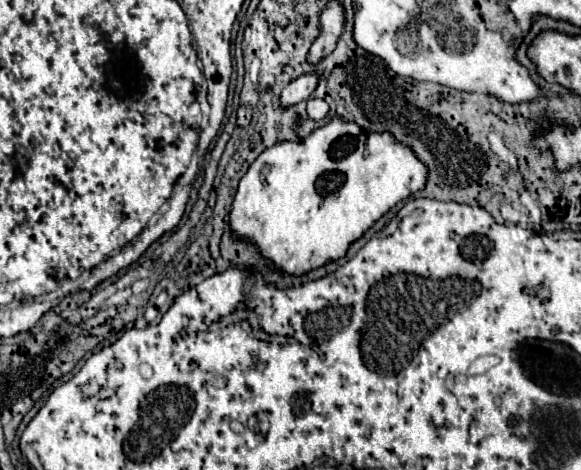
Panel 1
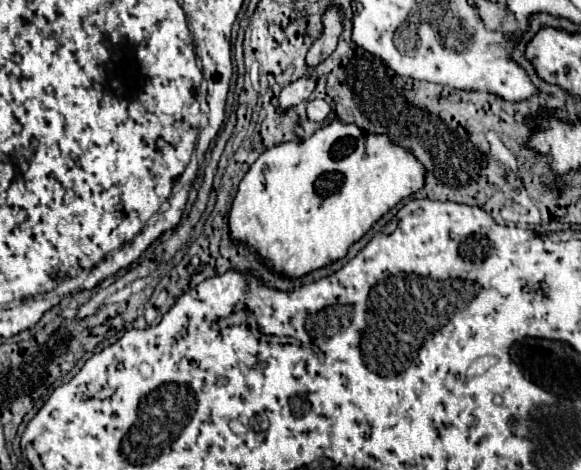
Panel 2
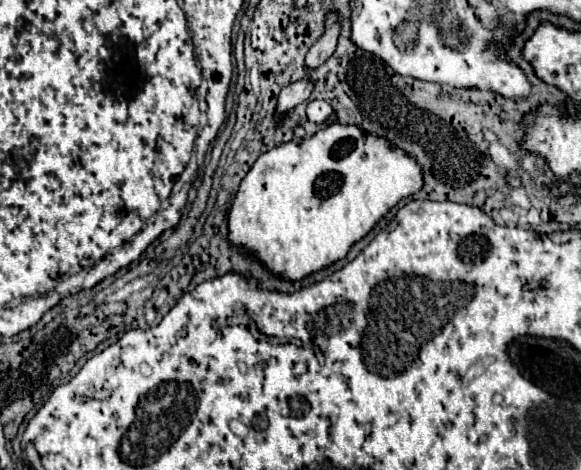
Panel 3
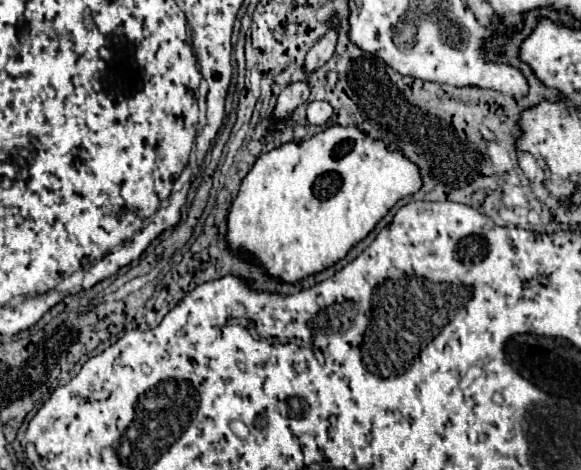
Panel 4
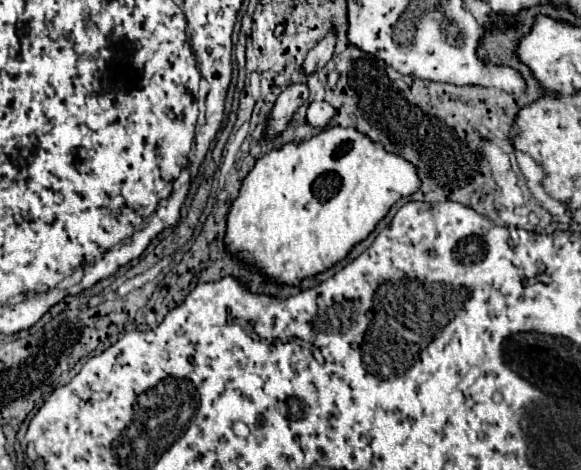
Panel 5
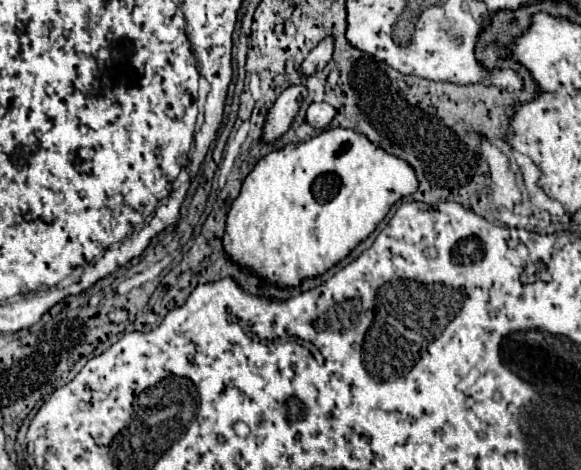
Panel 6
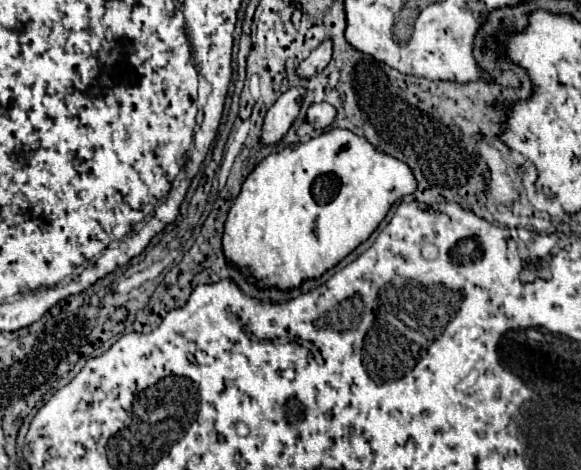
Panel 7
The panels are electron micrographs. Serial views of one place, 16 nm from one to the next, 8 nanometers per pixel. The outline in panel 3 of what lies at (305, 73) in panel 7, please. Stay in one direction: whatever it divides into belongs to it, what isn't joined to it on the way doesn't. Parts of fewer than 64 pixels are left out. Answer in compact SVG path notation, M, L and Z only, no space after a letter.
M330 14L328 20L326 20L326 32L324 32L324 36L306 54L306 68L308 70L314 70L314 68L322 66L334 54L338 32L340 32L338 18L336 18L336 14Z

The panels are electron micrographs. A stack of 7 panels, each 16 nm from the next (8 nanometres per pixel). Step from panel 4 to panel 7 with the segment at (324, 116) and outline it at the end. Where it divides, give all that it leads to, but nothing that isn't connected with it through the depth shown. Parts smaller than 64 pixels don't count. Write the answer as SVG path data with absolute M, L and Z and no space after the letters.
M322 102L322 104L312 104L308 108L308 122L314 126L314 128L328 128L336 118L336 108Z

